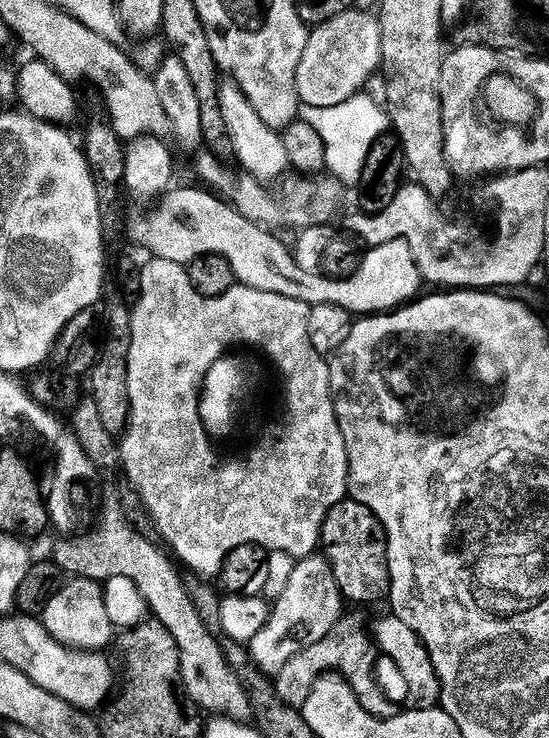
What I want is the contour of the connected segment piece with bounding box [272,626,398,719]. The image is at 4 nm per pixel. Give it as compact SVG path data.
M358 626L354 627L352 632L338 633L329 633L318 642L303 645L300 650L291 655L289 661L274 674L272 681L276 693L282 698L284 704L300 707L303 705L302 701L292 700L292 696L288 696L288 692L296 692L296 684L300 684L300 680L304 680L304 684L308 684L308 687L312 689L313 683L320 675L335 672L343 676L352 686L359 704L368 713L372 713L380 719L392 717L397 712L398 706L380 690L372 674L376 662L376 652L378 653L375 641L371 637L366 638Z

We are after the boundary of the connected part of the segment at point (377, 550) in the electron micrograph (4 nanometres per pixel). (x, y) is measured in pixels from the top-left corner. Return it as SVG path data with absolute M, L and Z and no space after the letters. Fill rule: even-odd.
M341 498L323 513L319 528L320 540L324 543L322 555L332 567L334 582L341 597L348 602L353 600L356 604L368 604L371 600L383 601L387 597L389 585L388 546L376 515L362 502Z

